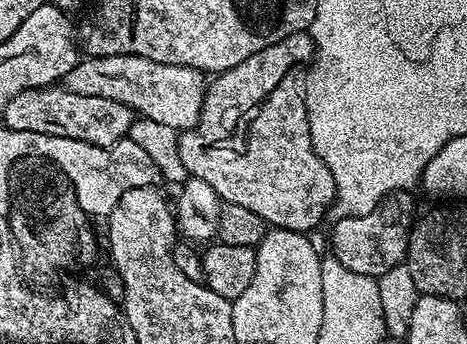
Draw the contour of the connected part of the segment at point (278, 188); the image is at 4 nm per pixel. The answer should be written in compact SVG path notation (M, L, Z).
M307 32L295 33L286 39L282 39L278 43L274 43L270 47L266 47L262 51L258 51L258 55L250 55L250 59L246 59L242 63L238 63L238 67L228 69L225 73L219 74L215 78L216 81L207 86L204 95L204 106L200 112L198 123L192 129L183 130L179 134L178 154L181 155L182 163L185 164L185 171L188 175L205 180L220 197L224 203L238 203L238 207L250 207L250 211L254 211L254 215L258 215L269 226L277 229L289 229L290 231L298 231L299 233L308 235L313 231L312 228L319 223L324 217L327 209L333 208L336 199L336 188L334 187L334 175L330 175L330 167L326 167L326 163L322 163L322 159L318 159L318 155L312 146L310 139L310 123L308 122L308 112L304 106L304 94L298 88L292 86L292 81L288 78L288 72L296 69L299 65L307 66L313 60L316 52L316 45L312 42L311 36Z

